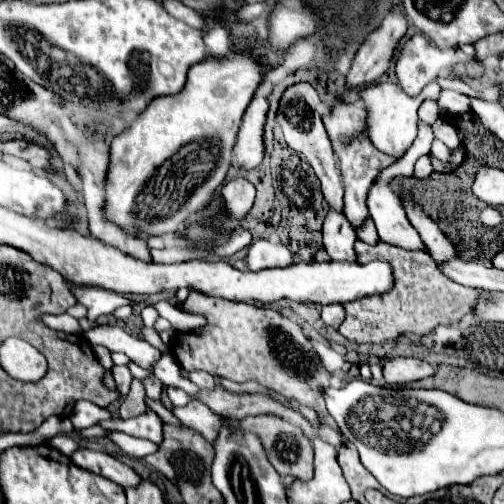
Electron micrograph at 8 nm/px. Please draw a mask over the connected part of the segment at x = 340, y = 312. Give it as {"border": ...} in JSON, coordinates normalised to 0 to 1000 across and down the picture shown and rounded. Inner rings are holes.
{"border":[[[651,603],[651,607],[639,607],[639,635],[643,643],[659,647],[659,651],[671,651],[679,639],[683,639],[683,611],[675,603]]]}

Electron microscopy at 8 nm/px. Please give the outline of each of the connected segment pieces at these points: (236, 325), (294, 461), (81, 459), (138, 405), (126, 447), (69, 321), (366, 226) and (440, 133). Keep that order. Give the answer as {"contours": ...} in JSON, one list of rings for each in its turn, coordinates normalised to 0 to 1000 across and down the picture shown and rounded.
{"contours":[[[[377,579],[365,611],[369,619],[409,627],[413,643],[401,655],[353,663],[345,702],[361,730],[373,738],[409,736],[464,758],[508,754],[567,790],[583,790],[603,806],[623,810],[643,841],[667,849],[667,837],[651,825],[639,790],[643,766],[655,766],[655,742],[635,722],[615,675],[583,635],[536,611],[528,615],[484,599],[417,591],[393,579]]],[[[520,821],[520,825],[492,825],[484,829],[488,833],[488,853],[504,857],[524,889],[528,889],[528,901],[532,901],[532,913],[540,917],[540,925],[548,929],[548,937],[556,944],[567,944],[567,940],[579,940],[595,952],[615,952],[623,944],[623,925],[619,925],[619,913],[623,913],[623,897],[619,897],[619,877],[611,873],[611,865],[599,857],[599,849],[591,849],[587,841],[556,829],[556,825],[544,825],[544,821]]],[[[167,889],[163,897],[147,897],[143,917],[155,929],[167,929],[183,940],[194,940],[194,944],[206,944],[206,948],[230,956],[242,968],[270,964],[278,956],[278,944],[262,929],[254,929],[250,921],[242,921],[234,909],[226,909],[218,901],[202,901],[202,897]]],[[[266,754],[254,786],[246,786],[246,798],[238,802],[238,829],[254,833],[254,829],[278,825],[286,817],[290,817],[290,806],[282,798],[282,762],[274,754]]],[[[218,857],[218,873],[254,905],[262,909],[286,909],[302,897],[310,897],[310,881],[298,877],[298,873],[278,873],[278,869],[266,869],[266,865],[254,865],[246,857]]],[[[83,623],[79,635],[103,651],[103,655],[119,655],[119,659],[131,659],[131,663],[163,663],[167,655],[159,651],[155,635],[135,627],[135,623],[115,623],[115,627],[103,627],[103,623]]],[[[730,431],[722,444],[708,456],[708,466],[718,478],[734,486],[744,486],[752,476],[752,468],[746,460],[748,456],[740,437]]],[[[869,236],[857,252],[863,274],[875,276],[893,298],[913,298],[913,302],[921,302],[921,290],[917,290],[917,282],[913,282],[909,258],[905,258],[899,248],[877,236]]]]}

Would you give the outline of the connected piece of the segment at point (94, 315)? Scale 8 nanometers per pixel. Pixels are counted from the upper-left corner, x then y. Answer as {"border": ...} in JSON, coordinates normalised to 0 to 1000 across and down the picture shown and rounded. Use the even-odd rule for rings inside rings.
{"border":[[[141,563],[141,575],[155,591],[155,599],[175,611],[175,635],[179,637],[188,637],[200,625],[218,625],[238,607],[270,603],[266,595],[258,595],[234,579],[218,579],[206,571],[155,569]]]}

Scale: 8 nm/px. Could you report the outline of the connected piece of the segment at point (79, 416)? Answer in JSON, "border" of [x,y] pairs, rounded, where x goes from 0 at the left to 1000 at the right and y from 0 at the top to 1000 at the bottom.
{"border":[[[155,794],[143,810],[143,825],[139,825],[147,849],[175,849],[187,845],[202,833],[218,833],[218,817],[210,810],[198,810],[175,794]]]}

